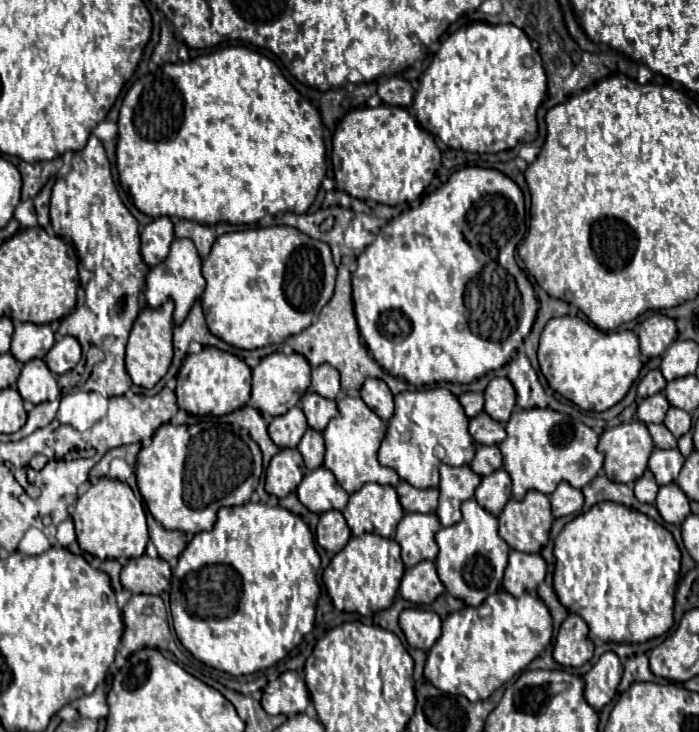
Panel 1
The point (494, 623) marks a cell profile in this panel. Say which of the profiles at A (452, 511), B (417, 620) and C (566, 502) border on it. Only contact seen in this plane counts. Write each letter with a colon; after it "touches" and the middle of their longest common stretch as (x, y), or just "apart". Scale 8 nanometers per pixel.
A: apart
B: touches (437, 638)
C: apart

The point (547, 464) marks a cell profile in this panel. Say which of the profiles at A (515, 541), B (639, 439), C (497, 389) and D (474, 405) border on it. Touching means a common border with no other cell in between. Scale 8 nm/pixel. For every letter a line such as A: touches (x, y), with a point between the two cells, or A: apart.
A: touches (531, 490)
B: touches (598, 449)
C: touches (510, 415)
D: apart

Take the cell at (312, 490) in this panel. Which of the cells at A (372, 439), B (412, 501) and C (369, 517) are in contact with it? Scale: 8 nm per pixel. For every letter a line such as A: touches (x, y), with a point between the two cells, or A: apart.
A: touches (336, 479)
B: apart
C: touches (346, 503)

